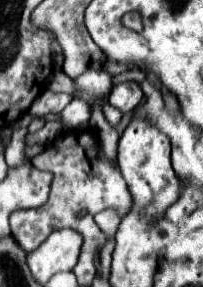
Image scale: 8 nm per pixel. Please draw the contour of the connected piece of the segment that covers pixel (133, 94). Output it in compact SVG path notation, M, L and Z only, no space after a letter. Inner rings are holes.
M121 82L113 86L109 94L109 104L121 110L123 114L133 112L141 104L141 100L143 100L143 92L137 82Z

